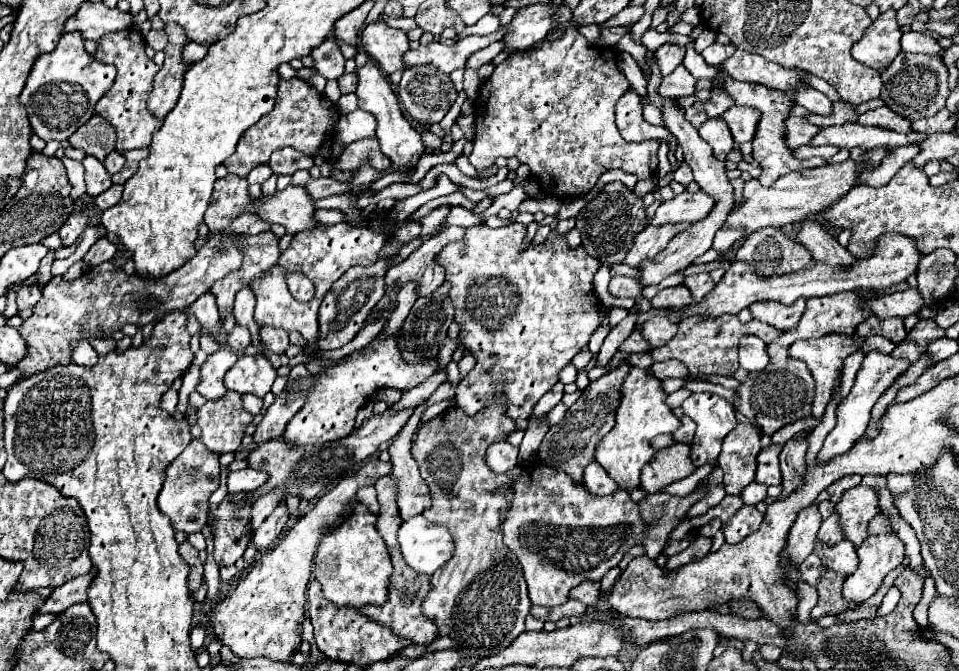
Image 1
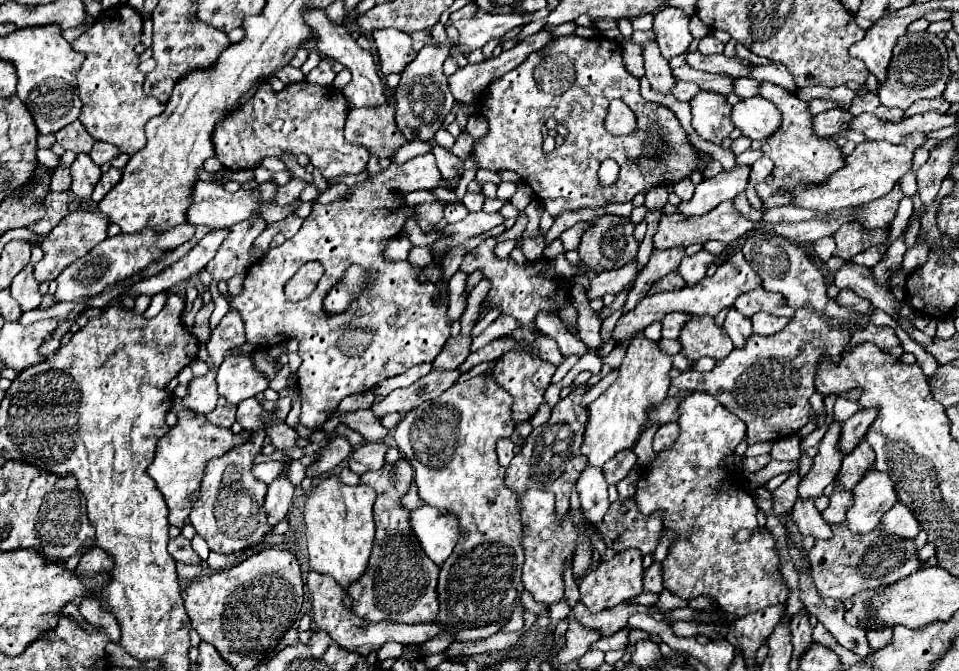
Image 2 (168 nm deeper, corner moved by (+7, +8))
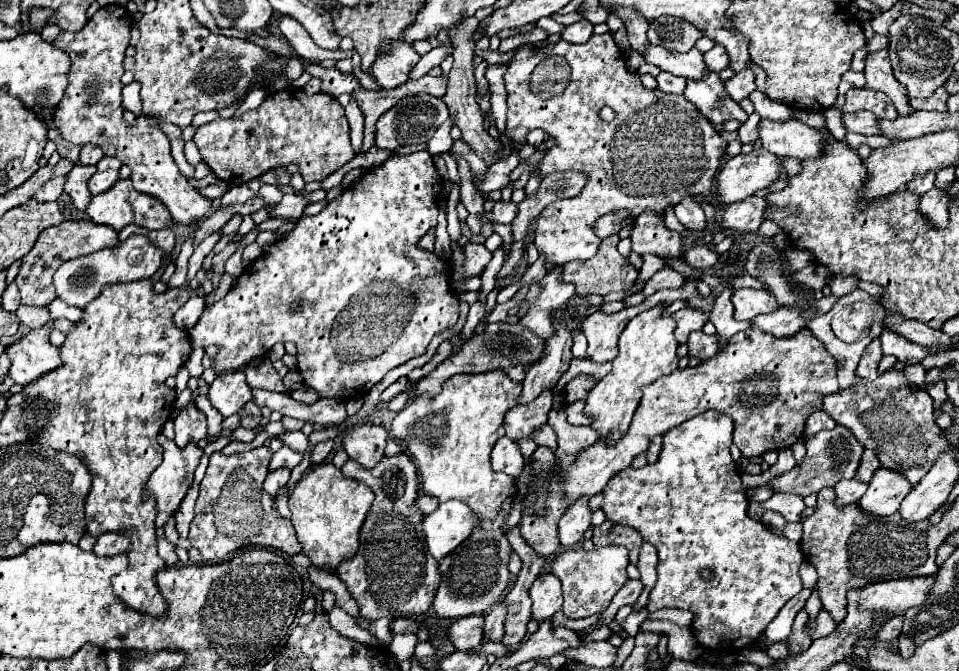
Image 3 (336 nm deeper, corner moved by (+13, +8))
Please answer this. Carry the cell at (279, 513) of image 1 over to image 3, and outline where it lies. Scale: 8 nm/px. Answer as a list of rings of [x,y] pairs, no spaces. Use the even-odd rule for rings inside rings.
[[[274,470],[266,476],[264,490],[274,498],[278,494],[278,490],[288,482],[288,478],[290,478],[290,470]]]

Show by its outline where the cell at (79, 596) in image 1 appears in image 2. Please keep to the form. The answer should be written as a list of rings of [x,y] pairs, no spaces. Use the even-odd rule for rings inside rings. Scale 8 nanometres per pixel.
[[[92,548],[92,550],[88,550],[84,556],[82,556],[82,560],[80,560],[80,564],[78,564],[78,572],[80,574],[86,574],[86,576],[96,576],[96,574],[100,574],[100,572],[106,572],[106,570],[112,570],[112,566],[114,566],[114,562],[112,562],[112,556],[108,556],[108,552],[104,552],[104,550],[100,550],[100,548]]]

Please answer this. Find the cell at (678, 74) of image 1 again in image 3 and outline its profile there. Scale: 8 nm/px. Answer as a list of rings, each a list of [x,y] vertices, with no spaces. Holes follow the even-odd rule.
[[[742,70],[742,72],[734,74],[734,78],[724,80],[724,86],[726,86],[726,92],[730,94],[730,98],[736,100],[736,102],[740,102],[740,100],[746,98],[752,90],[756,90],[754,72],[752,72],[752,70]]]

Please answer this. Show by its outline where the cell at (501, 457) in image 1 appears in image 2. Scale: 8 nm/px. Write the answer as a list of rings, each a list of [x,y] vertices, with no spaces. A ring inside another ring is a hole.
[[[500,438],[496,444],[496,454],[498,454],[498,462],[500,466],[508,466],[510,460],[514,458],[514,442],[510,438]]]

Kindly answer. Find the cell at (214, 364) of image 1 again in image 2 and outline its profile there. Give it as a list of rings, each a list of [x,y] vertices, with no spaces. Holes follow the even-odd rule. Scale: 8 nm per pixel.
[[[208,370],[208,374],[194,378],[188,386],[188,394],[184,396],[184,406],[192,410],[192,414],[206,416],[216,408],[218,392],[216,392],[216,372]]]

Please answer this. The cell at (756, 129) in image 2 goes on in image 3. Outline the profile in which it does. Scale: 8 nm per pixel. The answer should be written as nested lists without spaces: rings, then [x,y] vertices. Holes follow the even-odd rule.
[[[762,118],[758,124],[762,148],[776,156],[794,156],[806,160],[818,156],[822,150],[822,134],[798,120],[776,122]]]

